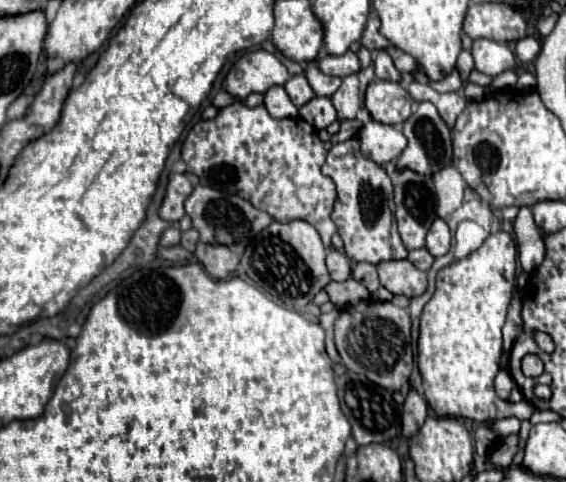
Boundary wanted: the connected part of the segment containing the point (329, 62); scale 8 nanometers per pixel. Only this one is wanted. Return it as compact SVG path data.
M347 51L345 55L339 55L339 57L327 55L325 59L319 61L319 69L325 75L347 77L347 75L353 75L353 73L361 71L361 61L359 61L359 57L353 51Z

